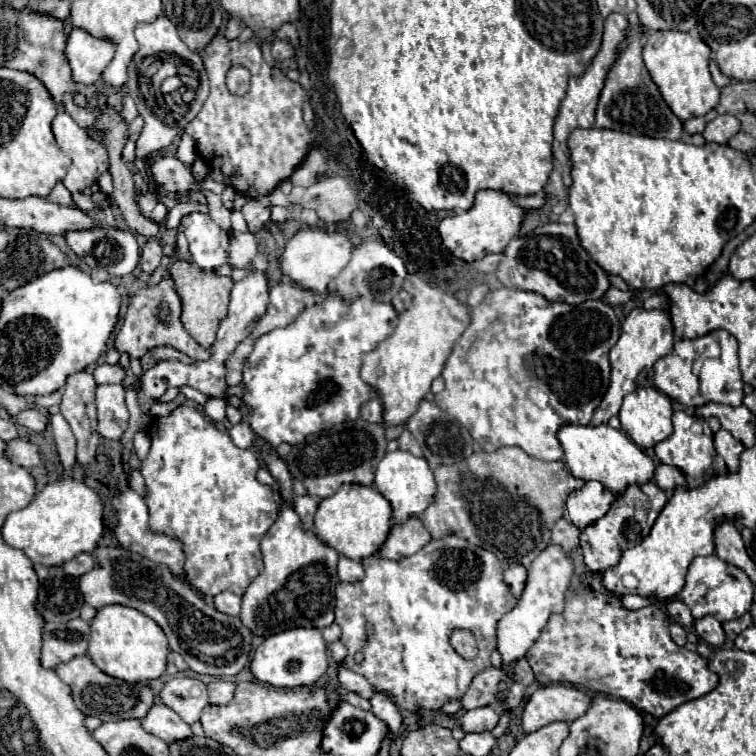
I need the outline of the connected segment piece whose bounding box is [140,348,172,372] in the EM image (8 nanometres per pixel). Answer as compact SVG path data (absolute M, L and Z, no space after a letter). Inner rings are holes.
M152 348L152 350L148 350L148 352L140 358L142 370L146 372L146 370L152 368L156 362L166 360L166 358L172 358L172 348Z

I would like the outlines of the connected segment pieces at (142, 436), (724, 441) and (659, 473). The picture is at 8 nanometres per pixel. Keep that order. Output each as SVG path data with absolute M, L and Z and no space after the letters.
M138 431L133 438L133 446L137 457L144 460L151 446L150 436L146 431Z
M722 428L714 434L714 446L716 446L716 452L724 458L728 470L736 472L736 468L740 464L740 454L744 450L744 444L740 440L736 440L728 430Z
M656 464L654 482L658 484L658 488L662 488L666 492L672 492L676 486L684 486L686 484L682 472L678 468L672 468L672 466L666 466L666 464Z

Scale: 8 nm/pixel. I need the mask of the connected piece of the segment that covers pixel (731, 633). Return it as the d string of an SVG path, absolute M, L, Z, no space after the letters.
M746 614L746 616L742 616L742 618L738 618L738 620L730 620L730 622L724 622L722 626L724 626L724 632L726 632L726 640L728 640L728 644L732 644L734 642L734 638L744 630L744 628L748 628L752 624L752 618Z

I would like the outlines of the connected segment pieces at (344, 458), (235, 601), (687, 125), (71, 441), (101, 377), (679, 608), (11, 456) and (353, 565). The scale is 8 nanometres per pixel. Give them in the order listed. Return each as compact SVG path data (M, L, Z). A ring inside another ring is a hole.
M352 420L330 430L308 436L308 440L292 446L286 458L286 466L292 478L300 480L310 496L328 498L344 482L372 486L376 464L386 454L386 436L382 424L370 424L366 420Z
M220 592L214 596L214 604L220 612L228 614L228 616L238 616L240 614L240 596L232 594L232 592Z
M698 116L698 118L690 118L690 120L686 120L684 122L684 130L688 132L688 134L702 134L704 132L704 128L706 128L706 118L704 116Z
M54 414L50 416L50 424L52 424L52 432L54 432L54 442L60 454L60 462L64 466L64 470L72 470L74 462L76 462L76 438L68 426L68 422L64 420L64 416Z
M98 364L94 368L94 380L98 384L118 384L124 380L124 370L118 364Z
M672 600L666 604L666 610L670 614L670 618L682 626L692 626L694 624L694 618L688 610L688 606L684 602L678 602L678 600Z
M14 438L6 444L6 450L4 450L4 456L12 462L12 464L18 464L26 470L34 468L40 464L40 454L38 454L38 446L34 446L32 442L28 440L22 440L22 438Z
M340 556L338 560L338 578L344 582L352 582L352 580L360 580L360 576L364 576L364 568L358 560L350 560L346 556Z

